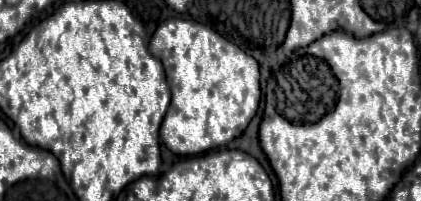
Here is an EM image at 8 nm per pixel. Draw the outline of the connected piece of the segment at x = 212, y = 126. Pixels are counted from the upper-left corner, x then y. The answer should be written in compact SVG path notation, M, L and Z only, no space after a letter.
M175 17L157 27L149 41L149 51L161 59L171 87L171 105L159 133L173 153L197 155L217 149L245 131L261 99L259 63L251 55L211 27Z

